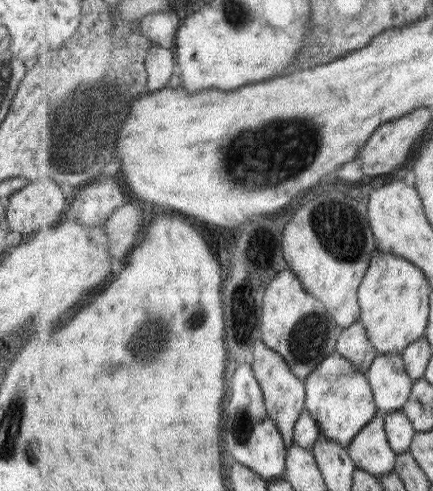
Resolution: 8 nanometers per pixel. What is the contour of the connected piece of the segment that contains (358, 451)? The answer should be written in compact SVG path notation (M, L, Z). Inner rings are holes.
M377 416L350 445L351 455L361 469L386 474L396 470L400 454L393 449L385 416Z

